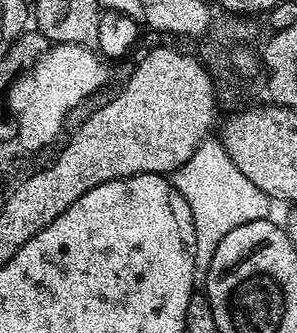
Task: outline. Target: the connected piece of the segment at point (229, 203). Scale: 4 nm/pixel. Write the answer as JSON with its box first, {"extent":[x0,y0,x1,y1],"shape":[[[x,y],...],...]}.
{"extent":[173,138,273,286],"shape":[[[208,138],[199,144],[197,150],[189,158],[189,162],[185,162],[182,168],[174,173],[173,188],[178,195],[180,192],[187,199],[187,208],[191,211],[191,224],[195,227],[195,244],[193,240],[195,283],[203,286],[207,283],[209,262],[213,262],[213,250],[217,250],[217,246],[221,246],[221,238],[225,238],[225,234],[229,234],[229,230],[237,230],[237,226],[241,226],[245,222],[268,219],[270,212],[267,211],[273,207],[273,204],[267,195],[261,190],[257,190],[257,186],[253,186],[253,182],[249,182],[249,178],[245,178],[245,174],[241,174],[239,165],[233,162],[233,158],[227,153],[222,143],[214,138]]]}

